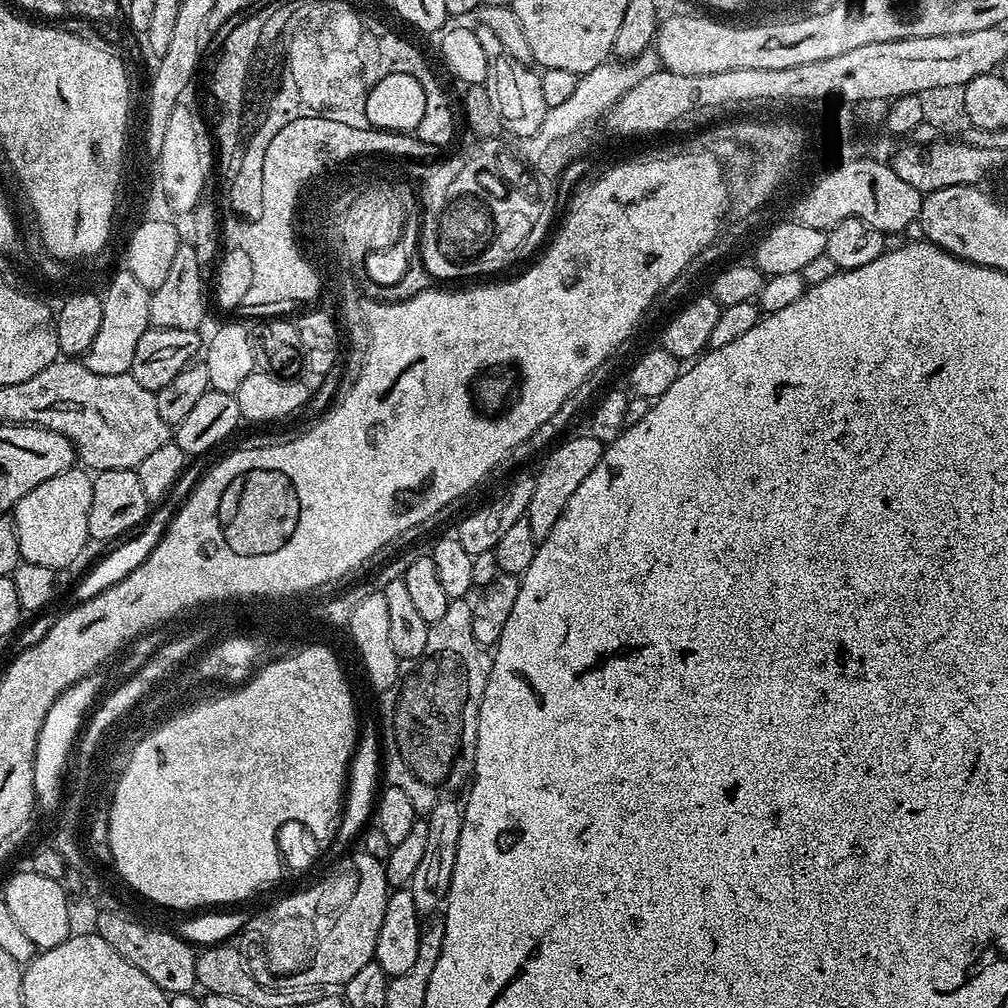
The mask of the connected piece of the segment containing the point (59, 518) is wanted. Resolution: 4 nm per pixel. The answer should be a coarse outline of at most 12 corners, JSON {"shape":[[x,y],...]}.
{"shape":[[92,476],[34,486],[14,519],[21,561],[65,570],[89,538]]}

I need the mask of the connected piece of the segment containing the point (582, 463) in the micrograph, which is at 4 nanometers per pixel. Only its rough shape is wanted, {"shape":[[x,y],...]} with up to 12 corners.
{"shape":[[590,434],[562,441],[535,473],[526,519],[537,542],[604,459]]}

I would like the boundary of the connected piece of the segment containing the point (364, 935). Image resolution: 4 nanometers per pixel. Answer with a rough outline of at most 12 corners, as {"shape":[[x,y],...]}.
{"shape":[[357,851],[359,891],[301,985],[348,984],[376,955],[390,895]]}

